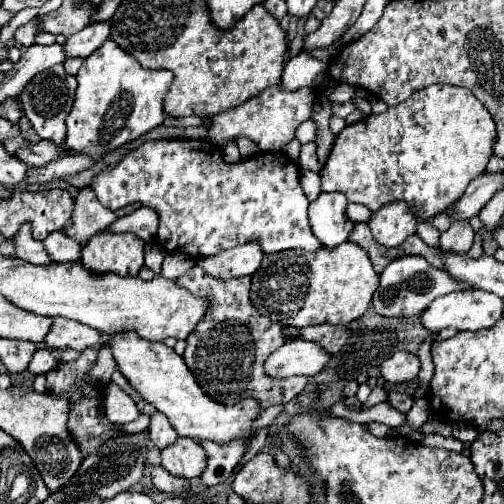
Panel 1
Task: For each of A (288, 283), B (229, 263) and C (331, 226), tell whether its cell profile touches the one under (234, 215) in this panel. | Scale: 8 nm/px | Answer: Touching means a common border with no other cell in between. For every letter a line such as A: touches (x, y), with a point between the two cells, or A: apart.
A: touches (293, 248)
B: touches (234, 246)
C: touches (311, 227)

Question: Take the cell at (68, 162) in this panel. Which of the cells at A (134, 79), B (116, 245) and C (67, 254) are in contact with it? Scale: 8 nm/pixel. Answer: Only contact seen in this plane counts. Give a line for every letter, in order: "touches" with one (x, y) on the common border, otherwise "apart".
A: touches (84, 155)
B: apart
C: apart

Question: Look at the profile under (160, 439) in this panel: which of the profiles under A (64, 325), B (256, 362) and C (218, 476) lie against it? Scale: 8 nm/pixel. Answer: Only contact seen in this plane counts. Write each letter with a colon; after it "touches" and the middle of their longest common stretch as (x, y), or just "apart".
A: apart
B: apart
C: apart

